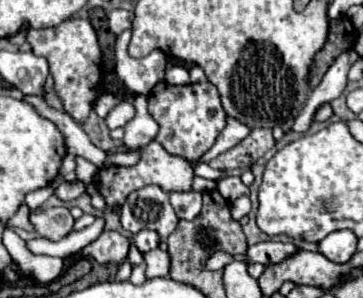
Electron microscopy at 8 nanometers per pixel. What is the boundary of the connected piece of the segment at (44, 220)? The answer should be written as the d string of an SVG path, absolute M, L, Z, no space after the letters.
M54 207L54 209L44 209L42 213L30 215L32 225L40 233L40 237L46 237L50 241L58 241L66 237L72 231L74 217L66 207Z

